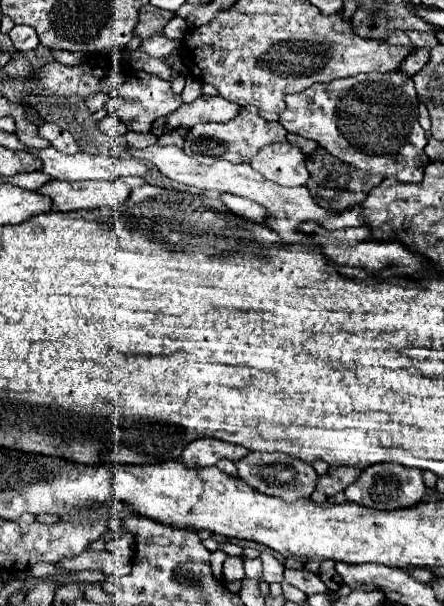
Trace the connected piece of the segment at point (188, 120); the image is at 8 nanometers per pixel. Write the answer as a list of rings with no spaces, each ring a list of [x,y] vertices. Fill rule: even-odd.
[[[201,95],[197,97],[197,101],[189,103],[189,105],[181,105],[175,113],[159,119],[155,123],[155,127],[151,129],[153,135],[163,135],[167,133],[169,129],[175,129],[177,125],[187,125],[187,127],[193,127],[195,123],[209,123],[209,121],[215,121],[215,123],[227,123],[231,121],[233,117],[237,117],[241,113],[241,107],[215,95],[215,97],[209,97],[209,95]]]

